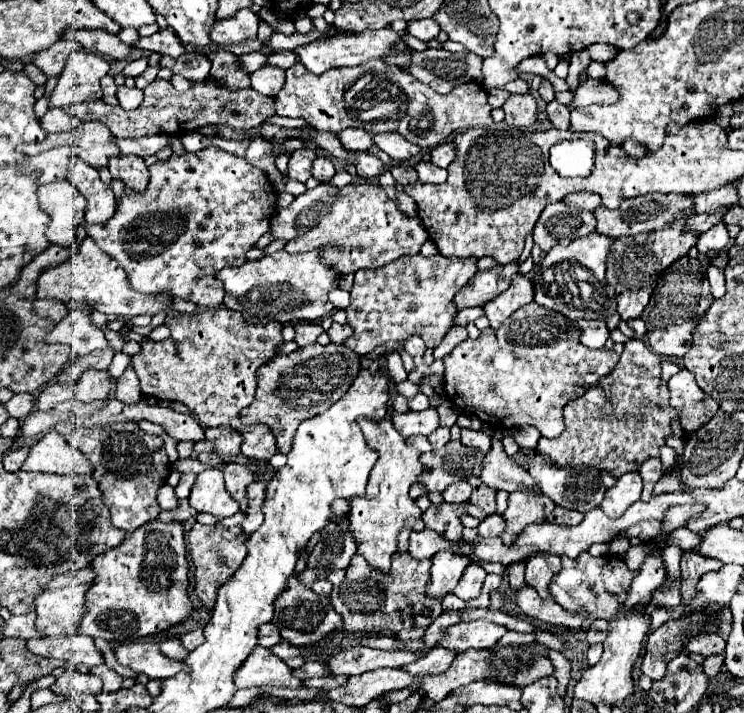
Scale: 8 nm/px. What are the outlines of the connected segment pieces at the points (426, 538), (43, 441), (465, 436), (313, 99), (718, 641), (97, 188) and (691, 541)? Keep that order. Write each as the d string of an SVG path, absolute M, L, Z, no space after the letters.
M423 529L423 531L413 531L409 537L409 553L413 555L413 559L429 559L439 551L449 551L451 547L458 546L466 556L473 561L471 549L465 545L461 538L457 543L445 541L443 537L439 537L435 531L431 529Z
M51 429L31 449L25 459L23 471L61 473L61 475L91 475L93 467L75 447L65 443L63 435Z
M461 429L461 443L463 445L471 445L477 447L481 451L489 451L491 447L491 437L481 433L481 431L473 431L473 429Z
M385 61L337 67L323 75L313 75L297 63L287 69L287 81L277 93L275 107L277 115L301 117L321 131L341 133L347 127L363 127L373 133L397 131L423 151L469 127L489 129L493 125L493 107L487 103L487 91L481 83L463 83L453 87L449 95L437 95L429 85L419 83L397 67L387 67Z
M699 635L699 637L691 639L685 649L691 653L699 653L703 657L723 655L725 653L725 641L719 635Z
M73 157L69 163L69 181L81 191L81 195L89 203L85 209L87 223L105 223L113 217L117 209L113 191L101 181L95 167L89 167L87 163L83 163L83 159Z
M688 528L675 530L667 539L669 545L679 546L682 550L691 550L701 543L701 535L693 533Z

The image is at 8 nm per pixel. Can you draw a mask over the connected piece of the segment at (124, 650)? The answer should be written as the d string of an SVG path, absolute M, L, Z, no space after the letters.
M129 643L115 647L115 657L121 665L131 667L137 673L145 673L151 679L167 679L187 667L181 661L173 661L161 655L157 643Z

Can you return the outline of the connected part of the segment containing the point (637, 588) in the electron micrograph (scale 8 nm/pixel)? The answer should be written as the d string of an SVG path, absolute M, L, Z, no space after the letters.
M655 553L643 563L639 575L633 579L629 587L629 595L625 599L625 607L651 603L651 595L663 583L663 579L665 579L665 567L661 563L659 553Z

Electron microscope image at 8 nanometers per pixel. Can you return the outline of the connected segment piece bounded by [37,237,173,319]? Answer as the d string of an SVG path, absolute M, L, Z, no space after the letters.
M85 237L79 251L63 261L57 267L51 267L41 273L37 283L37 297L45 299L63 299L63 301L85 301L93 309L105 315L121 315L121 317L135 317L135 315L157 315L161 311L171 309L173 297L171 295L141 295L129 287L129 279L123 267L117 267L117 261L105 255L91 237Z

